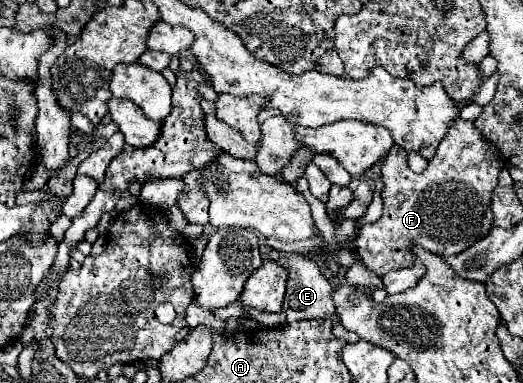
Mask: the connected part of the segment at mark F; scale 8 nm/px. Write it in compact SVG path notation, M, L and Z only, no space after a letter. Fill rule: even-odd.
M462 118L452 124L422 174L414 174L406 164L404 148L394 146L382 164L384 214L374 226L362 226L356 238L356 250L364 264L384 276L390 270L412 266L410 244L440 256L454 256L470 248L492 228L490 194L498 184L500 168L504 168L504 158L496 146L484 140L472 122ZM478 156L480 166L476 162Z

